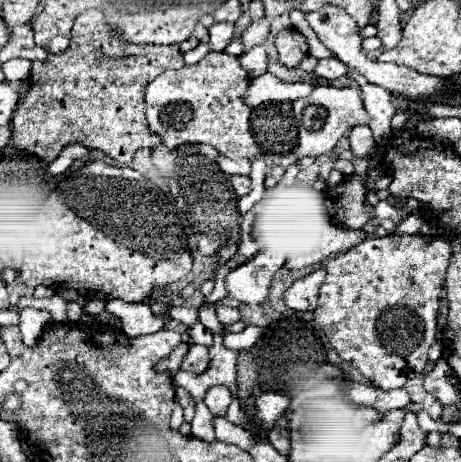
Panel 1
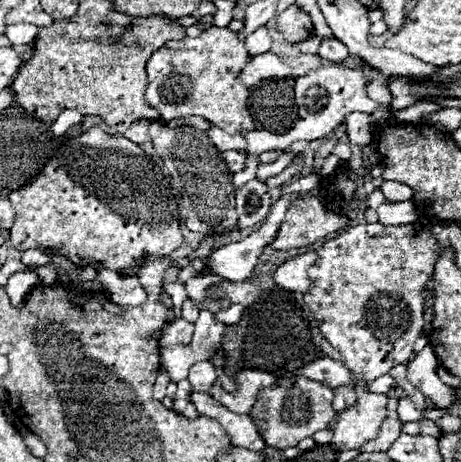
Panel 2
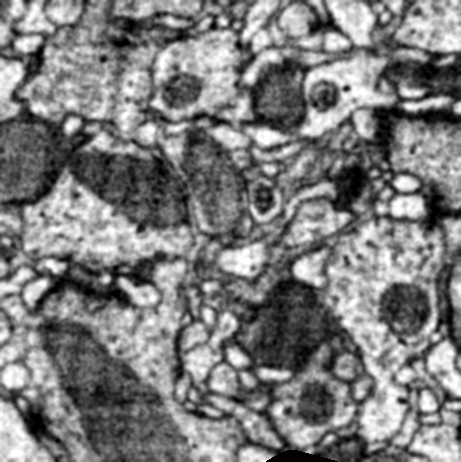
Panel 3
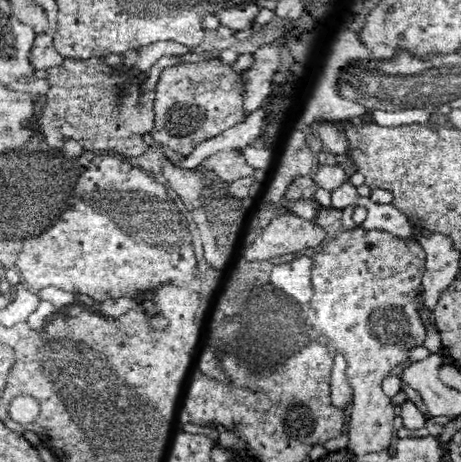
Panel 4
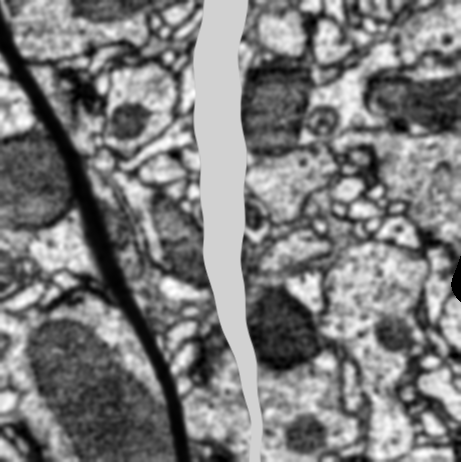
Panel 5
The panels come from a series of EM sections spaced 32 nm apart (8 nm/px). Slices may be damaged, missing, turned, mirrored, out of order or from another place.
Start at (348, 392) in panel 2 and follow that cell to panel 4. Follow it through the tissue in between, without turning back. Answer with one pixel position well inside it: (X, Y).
(342, 394)

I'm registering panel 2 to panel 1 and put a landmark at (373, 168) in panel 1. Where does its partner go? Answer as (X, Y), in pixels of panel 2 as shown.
(370, 154)

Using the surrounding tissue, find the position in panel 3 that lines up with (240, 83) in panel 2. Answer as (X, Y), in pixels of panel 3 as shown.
(247, 82)

